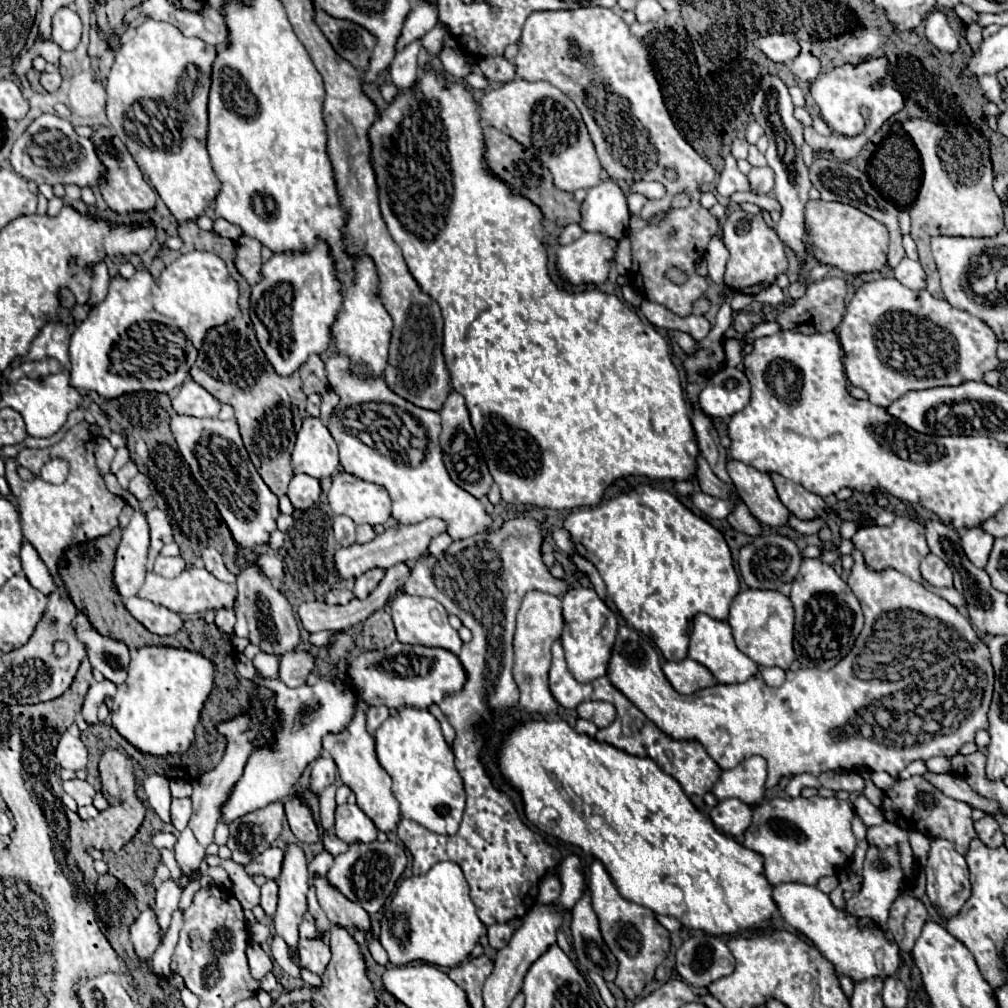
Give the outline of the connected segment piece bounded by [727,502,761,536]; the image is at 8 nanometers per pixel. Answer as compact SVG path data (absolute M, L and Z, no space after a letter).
M739 502L739 508L735 508L735 510L729 514L727 520L729 520L729 524L731 524L735 530L739 530L739 532L745 532L745 534L751 534L751 536L755 536L755 534L761 532L759 522L749 514L749 510L747 510L747 506L745 506L743 502Z

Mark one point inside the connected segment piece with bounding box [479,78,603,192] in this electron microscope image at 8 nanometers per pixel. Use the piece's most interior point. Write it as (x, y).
(541, 117)

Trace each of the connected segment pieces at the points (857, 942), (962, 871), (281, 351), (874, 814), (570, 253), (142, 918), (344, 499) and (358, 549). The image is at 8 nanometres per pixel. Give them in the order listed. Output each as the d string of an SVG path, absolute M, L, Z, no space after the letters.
M795 882L777 884L773 886L773 900L783 920L791 924L795 930L799 930L801 934L805 934L819 948L819 952L835 966L839 976L847 974L855 982L859 982L859 980L873 978L873 976L887 978L895 974L899 966L897 944L887 942L879 928L859 930L857 918L851 918L843 910L837 910L831 904L829 896L817 890L815 886L805 886L805 884L795 884Z
M929 838L931 840L931 850L929 858L925 864L925 874L927 874L927 896L933 904L933 908L943 914L945 918L951 918L959 914L963 902L971 896L971 884L969 884L969 870L965 858L955 850L953 842L943 840L943 838Z
M317 240L305 254L279 252L263 266L263 280L253 286L251 320L257 340L277 374L293 374L309 354L323 354L331 342L331 326L343 302L343 284L335 270L331 246Z
M859 796L855 800L855 814L867 824L867 826L875 826L875 824L881 824L885 820L885 816L881 814L879 808L875 808L865 796Z
M585 232L579 240L561 246L557 252L557 268L571 284L601 284L607 280L619 240L601 234Z
M149 906L145 912L137 916L137 920L131 924L131 942L135 946L135 954L143 962L151 962L151 956L159 942L159 924L155 920L155 910Z
M347 472L333 478L329 506L335 514L349 516L355 524L385 524L391 518L391 498L379 484L363 482Z
M427 518L423 522L409 524L409 526L405 526L405 524L391 526L383 534L379 534L377 538L373 538L371 542L351 544L347 548L337 550L335 552L337 572L345 580L349 580L349 578L357 578L357 576L365 574L371 568L389 568L389 566L399 564L399 562L413 562L413 560L417 560L419 556L423 556L427 552L431 538L435 538L437 534L443 534L445 530L447 530L447 522L441 520L441 518Z

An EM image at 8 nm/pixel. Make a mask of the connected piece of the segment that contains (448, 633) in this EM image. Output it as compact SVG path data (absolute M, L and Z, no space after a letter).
M397 592L397 596L391 602L391 616L393 616L395 630L397 630L397 640L403 642L403 644L439 646L439 648L447 648L455 654L463 646L457 630L453 630L449 626L445 608L433 598L419 598L419 596L411 596L411 594L405 594L405 592Z

